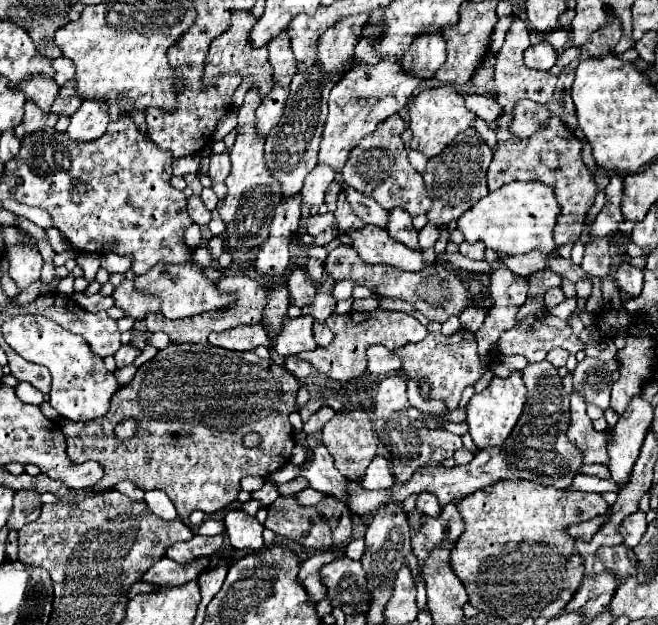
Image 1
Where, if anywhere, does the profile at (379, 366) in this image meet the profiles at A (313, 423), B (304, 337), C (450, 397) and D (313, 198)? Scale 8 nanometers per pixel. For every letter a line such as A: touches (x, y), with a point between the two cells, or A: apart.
A: apart
B: apart
C: touches (401, 360)
D: apart

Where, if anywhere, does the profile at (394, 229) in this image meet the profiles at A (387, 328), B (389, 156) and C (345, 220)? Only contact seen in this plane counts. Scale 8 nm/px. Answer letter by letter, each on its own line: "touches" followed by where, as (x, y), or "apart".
A: apart
B: touches (403, 210)
C: apart

